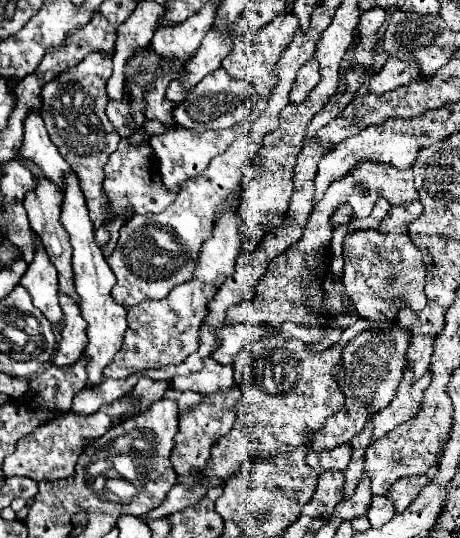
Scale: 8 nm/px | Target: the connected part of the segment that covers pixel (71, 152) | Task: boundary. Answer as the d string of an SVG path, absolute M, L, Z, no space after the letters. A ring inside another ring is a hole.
M93 52L83 62L65 70L53 82L45 84L41 92L43 124L57 150L61 152L61 156L67 160L67 164L79 178L79 186L85 194L89 216L95 230L105 222L105 216L109 216L111 212L109 198L105 196L105 192L101 192L101 180L105 180L103 166L109 154L117 150L117 144L121 140L119 132L113 128L113 124L105 114L105 106L109 102L105 92L105 82L109 80L111 72L113 72L111 56Z

